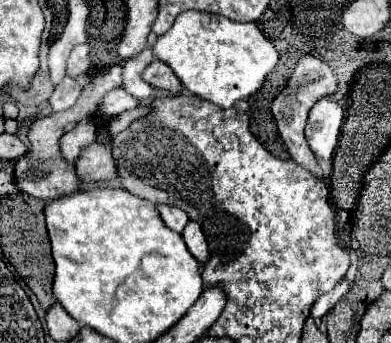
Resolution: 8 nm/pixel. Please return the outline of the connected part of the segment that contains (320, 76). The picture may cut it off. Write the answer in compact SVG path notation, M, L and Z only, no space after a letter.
M304 56L304 58L298 62L298 66L296 66L290 82L286 84L286 88L284 88L284 90L274 98L274 102L272 102L272 114L274 114L274 118L276 118L278 132L280 132L284 144L286 144L286 148L288 148L290 158L292 158L296 164L308 168L308 170L310 170L312 174L316 174L316 176L322 176L322 168L318 166L318 160L316 160L316 156L312 154L312 150L310 150L310 146L308 146L308 142L306 142L306 138L304 138L304 126L306 126L306 118L308 118L310 108L312 108L320 98L324 98L326 94L332 94L334 90L336 90L336 76L334 76L334 72L330 70L330 66L324 64L320 58Z

